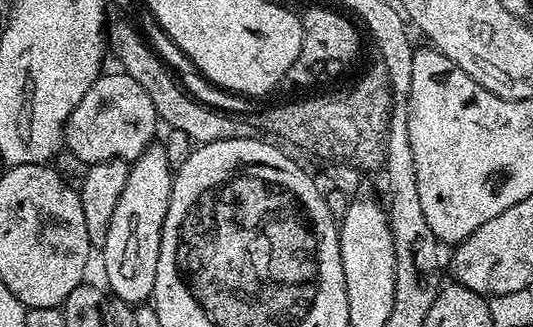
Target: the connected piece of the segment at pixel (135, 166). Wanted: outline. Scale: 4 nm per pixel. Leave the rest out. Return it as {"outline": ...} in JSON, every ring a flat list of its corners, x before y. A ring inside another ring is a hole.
{"outline":[[155,143,148,146,131,164,128,183,124,183,124,191,116,203,116,211,112,211,112,223,108,223,106,244,100,249,102,265,106,268,105,284,117,300,125,301,131,307,149,302,154,296,156,263,160,259,160,239,164,219,168,215,168,203,172,199,174,175,175,170,168,163,165,144]]}

